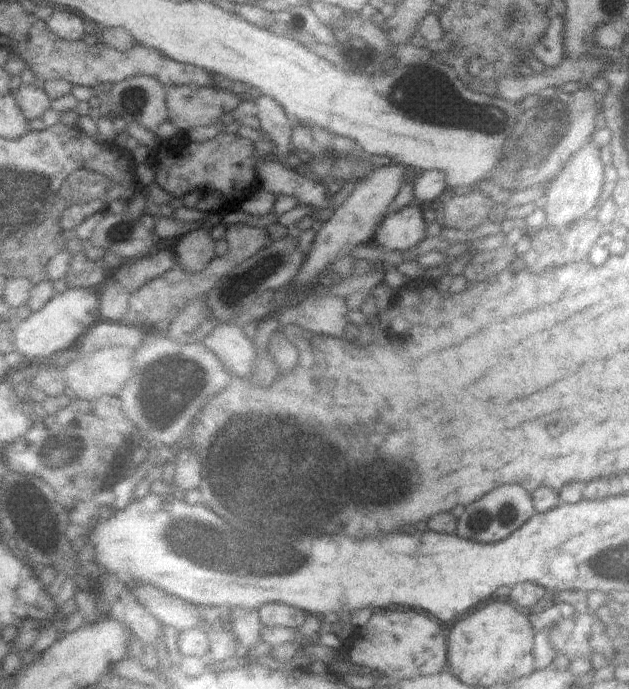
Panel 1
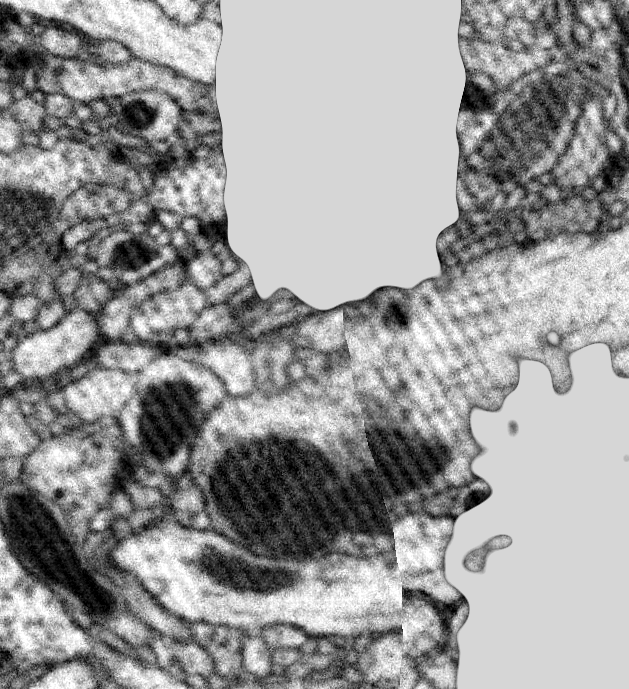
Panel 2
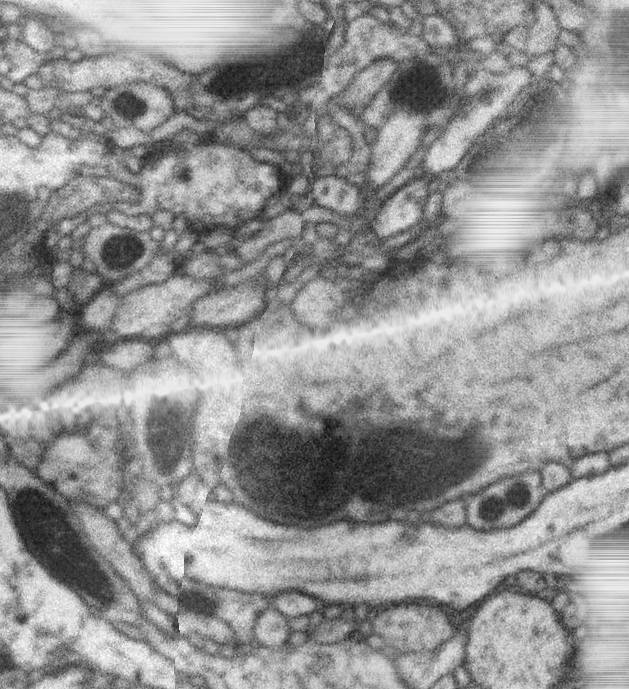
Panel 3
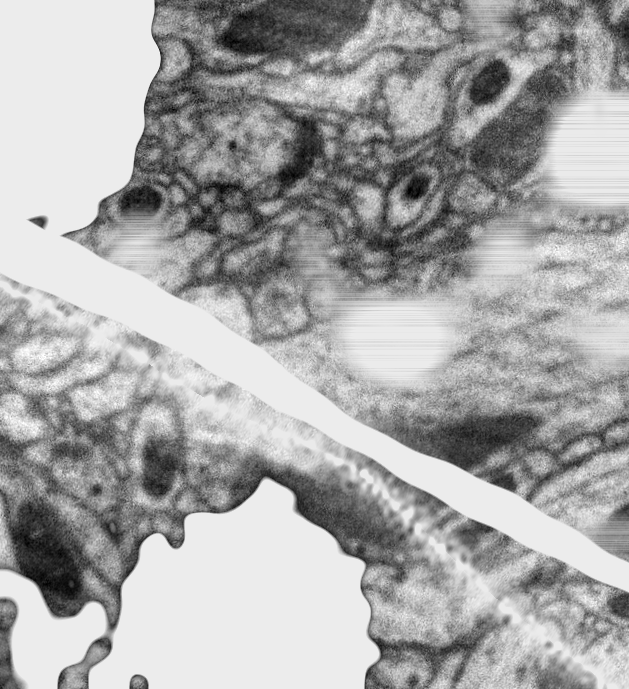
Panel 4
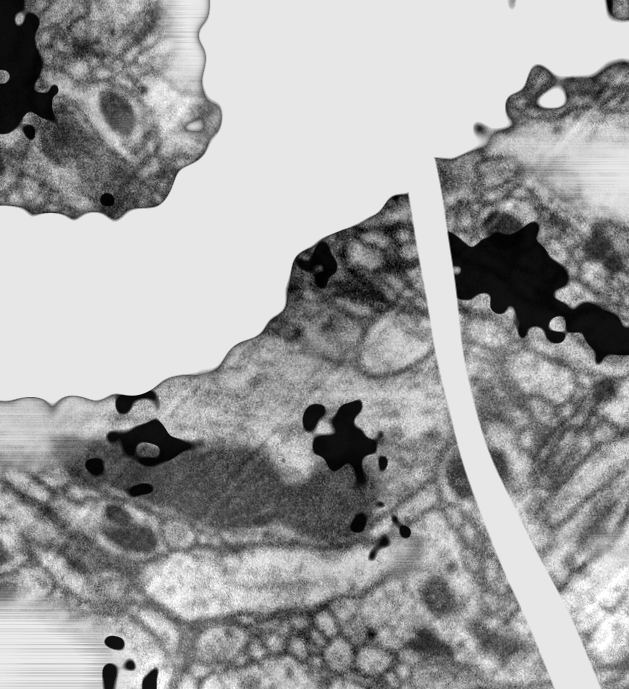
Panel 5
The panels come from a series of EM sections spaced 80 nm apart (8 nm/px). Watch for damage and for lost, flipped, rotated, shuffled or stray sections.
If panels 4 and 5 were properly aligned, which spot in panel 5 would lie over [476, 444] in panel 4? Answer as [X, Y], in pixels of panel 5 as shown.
[132, 472]

